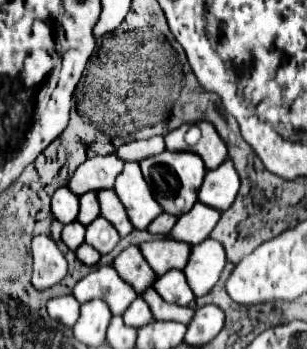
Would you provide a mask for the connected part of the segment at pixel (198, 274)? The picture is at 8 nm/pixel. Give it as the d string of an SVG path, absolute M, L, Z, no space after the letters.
M203 240L197 246L191 246L189 262L183 268L189 288L195 296L205 296L215 282L219 280L225 266L225 250L217 240Z

